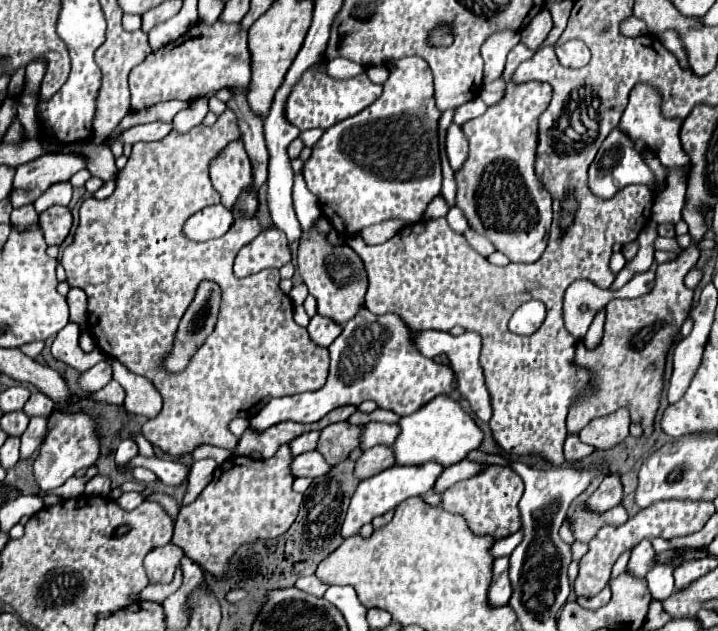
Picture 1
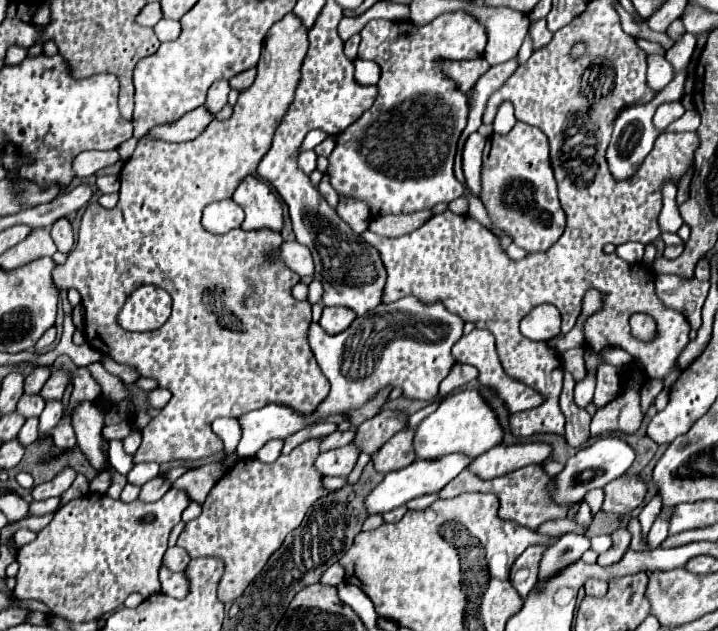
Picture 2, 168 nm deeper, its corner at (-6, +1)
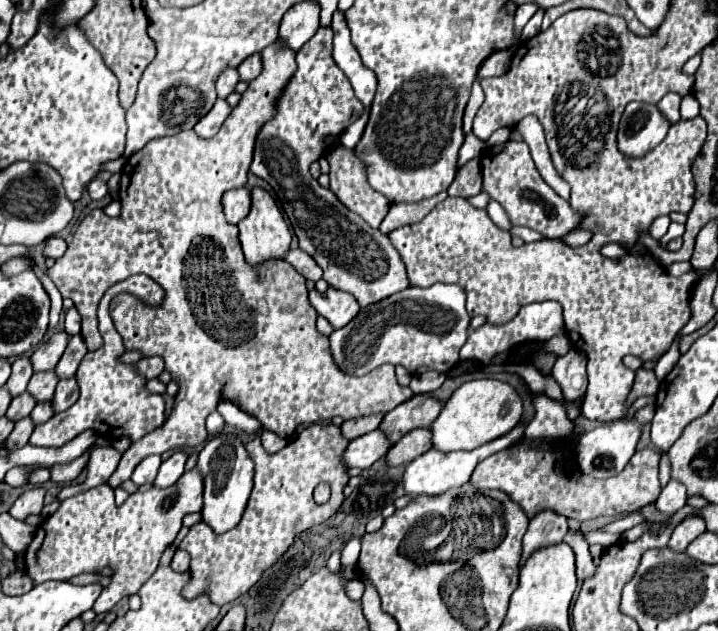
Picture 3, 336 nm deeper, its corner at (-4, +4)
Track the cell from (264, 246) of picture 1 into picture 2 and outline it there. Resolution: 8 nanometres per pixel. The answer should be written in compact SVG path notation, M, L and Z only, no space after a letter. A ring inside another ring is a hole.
M293 241L293 243L283 243L279 257L283 257L285 265L287 265L289 269L293 269L297 275L301 275L301 277L307 277L307 275L313 277L313 273L315 273L315 269L313 269L313 259L311 259L309 251L307 251L303 245L299 245L297 241Z

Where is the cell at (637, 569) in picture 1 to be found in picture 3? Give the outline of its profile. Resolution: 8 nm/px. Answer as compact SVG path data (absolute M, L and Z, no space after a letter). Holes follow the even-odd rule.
M671 480L663 490L661 490L661 496L657 498L655 506L657 510L663 514L663 516L673 516L677 514L687 502L687 494L683 490L683 484L681 482L675 482Z

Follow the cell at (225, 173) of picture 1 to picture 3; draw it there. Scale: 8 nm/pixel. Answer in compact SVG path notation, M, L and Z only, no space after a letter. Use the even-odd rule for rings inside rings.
M251 188L251 212L247 218L243 218L237 226L239 226L239 240L243 246L243 254L247 258L247 262L259 264L265 262L271 256L281 256L285 258L285 252L289 250L289 244L292 240L292 232L286 222L283 212L278 201L265 188Z

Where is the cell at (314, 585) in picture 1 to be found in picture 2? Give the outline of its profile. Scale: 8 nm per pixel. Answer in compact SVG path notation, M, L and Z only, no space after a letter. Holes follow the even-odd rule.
M335 563L335 565L331 565L331 567L329 567L329 569L323 573L321 583L325 581L327 585L339 585L339 583L343 581L343 575L345 575L343 565L341 565L341 563Z

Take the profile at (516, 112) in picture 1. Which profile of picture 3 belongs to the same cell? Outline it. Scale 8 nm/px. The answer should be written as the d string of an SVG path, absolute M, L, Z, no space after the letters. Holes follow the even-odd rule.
M507 140L501 146L485 148L481 156L481 168L483 168L483 190L503 206L511 224L527 226L539 232L543 238L561 238L577 226L579 214L575 214L575 210L569 208L569 202L563 200L541 178L529 154L529 146L523 140L521 142Z

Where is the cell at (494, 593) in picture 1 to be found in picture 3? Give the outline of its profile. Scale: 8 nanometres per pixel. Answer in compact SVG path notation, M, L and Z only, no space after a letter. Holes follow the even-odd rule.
M545 510L543 514L537 514L535 518L531 518L527 534L523 536L523 554L521 554L519 566L523 566L533 552L563 542L563 536L567 534L567 530L569 530L567 518L551 510Z

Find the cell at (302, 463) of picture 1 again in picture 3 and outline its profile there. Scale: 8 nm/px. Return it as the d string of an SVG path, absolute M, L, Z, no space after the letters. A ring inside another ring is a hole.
M373 430L349 442L349 446L343 452L343 464L347 468L369 468L375 460L387 454L389 446L391 444L385 438L385 434L381 434L381 430Z

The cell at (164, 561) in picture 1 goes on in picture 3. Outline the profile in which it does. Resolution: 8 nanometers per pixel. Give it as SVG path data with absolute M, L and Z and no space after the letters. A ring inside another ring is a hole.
M177 548L175 556L173 556L173 562L171 562L171 568L175 572L183 572L183 570L189 570L189 554L181 548Z

